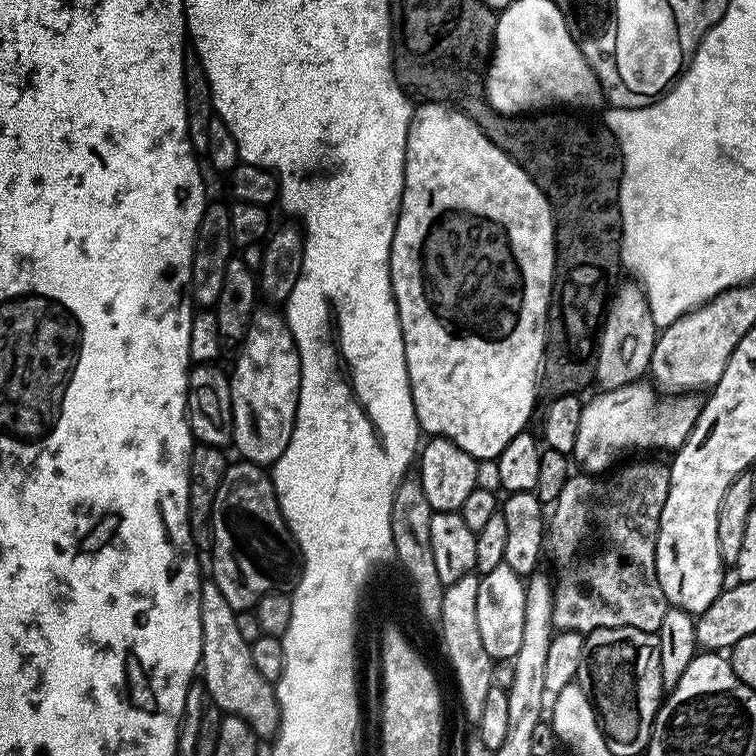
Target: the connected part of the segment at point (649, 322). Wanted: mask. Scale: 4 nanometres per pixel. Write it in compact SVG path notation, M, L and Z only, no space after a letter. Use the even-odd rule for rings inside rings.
M621 283L613 291L604 313L604 322L595 347L595 383L601 384L601 389L604 390L635 385L643 377L640 375L643 372L645 375L652 366L652 355L654 354L658 329L650 314L650 306L644 289L640 287L639 283L631 283L624 285Z

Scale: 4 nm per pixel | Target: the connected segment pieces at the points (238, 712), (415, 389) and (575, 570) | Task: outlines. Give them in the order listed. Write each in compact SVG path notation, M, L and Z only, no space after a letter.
M204 582L200 586L200 617L202 618L202 654L200 655L200 668L202 669L202 683L206 689L206 696L212 700L221 713L242 718L256 732L257 737L275 737L276 727L280 725L280 703L276 701L276 689L273 681L262 678L258 674L258 669L254 666L252 657L252 646L242 638L242 633L238 630L236 621L237 609L222 598L222 590L218 590L215 582Z
M421 103L413 111L412 120L408 123L408 141L406 142L406 154L404 155L404 193L400 199L400 213L396 219L396 229L390 246L390 278L392 279L392 293L396 299L396 309L400 315L400 325L402 326L408 381L412 387L414 410L421 429L429 437L445 436L447 440L453 440L455 444L462 446L462 450L466 450L466 454L473 456L477 462L499 458L502 450L506 450L506 446L510 441L519 432L525 431L529 427L528 419L531 418L532 411L536 408L536 400L538 401L538 377L544 363L544 342L548 339L548 305L552 302L552 282L556 278L556 221L552 219L552 207L548 204L547 196L542 194L542 190L536 185L536 181L528 175L528 171L516 163L515 160L510 159L501 148L494 146L494 142L490 142L490 138L486 138L484 131L469 116L465 116L463 112L458 112L455 108L450 108L446 104Z
M656 460L622 464L611 474L569 475L562 494L554 501L546 524L546 552L552 555L556 567L553 629L587 634L595 628L637 628L656 633L662 626L662 617L670 605L658 582L656 543L662 506L666 506L666 494L670 490L670 467Z

